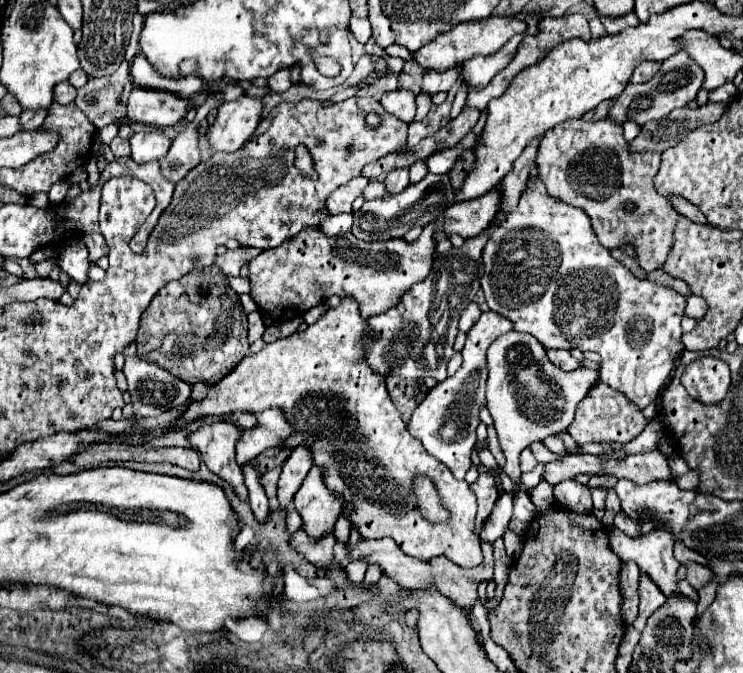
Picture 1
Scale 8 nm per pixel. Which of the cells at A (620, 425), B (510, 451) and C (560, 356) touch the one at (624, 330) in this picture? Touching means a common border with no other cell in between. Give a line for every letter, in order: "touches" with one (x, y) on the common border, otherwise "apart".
A: touches (622, 393)
B: touches (533, 336)
C: touches (558, 348)

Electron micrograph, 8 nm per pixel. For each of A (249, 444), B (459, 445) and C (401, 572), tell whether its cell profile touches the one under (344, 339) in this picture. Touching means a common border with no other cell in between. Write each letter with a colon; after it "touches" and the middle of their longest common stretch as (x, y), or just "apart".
A: touches (285, 418)
B: touches (433, 455)
C: touches (432, 556)

